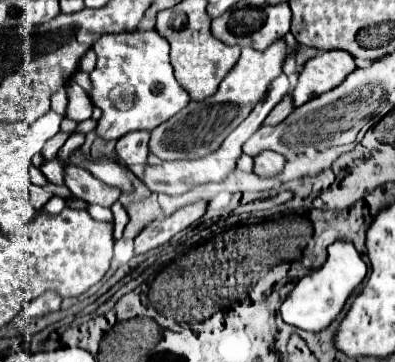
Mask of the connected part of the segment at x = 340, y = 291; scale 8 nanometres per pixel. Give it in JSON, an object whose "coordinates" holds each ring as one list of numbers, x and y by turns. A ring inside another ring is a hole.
{"coordinates":[[351,241,333,243,329,247,329,257,327,257,325,265,321,269,313,271,311,275,303,277,295,285,295,289,289,293,285,303,281,305,283,321,293,327,311,331,311,333,325,331,337,319,337,315,343,311,349,295,361,285,361,281,365,279,365,273,367,273,367,267]]}

